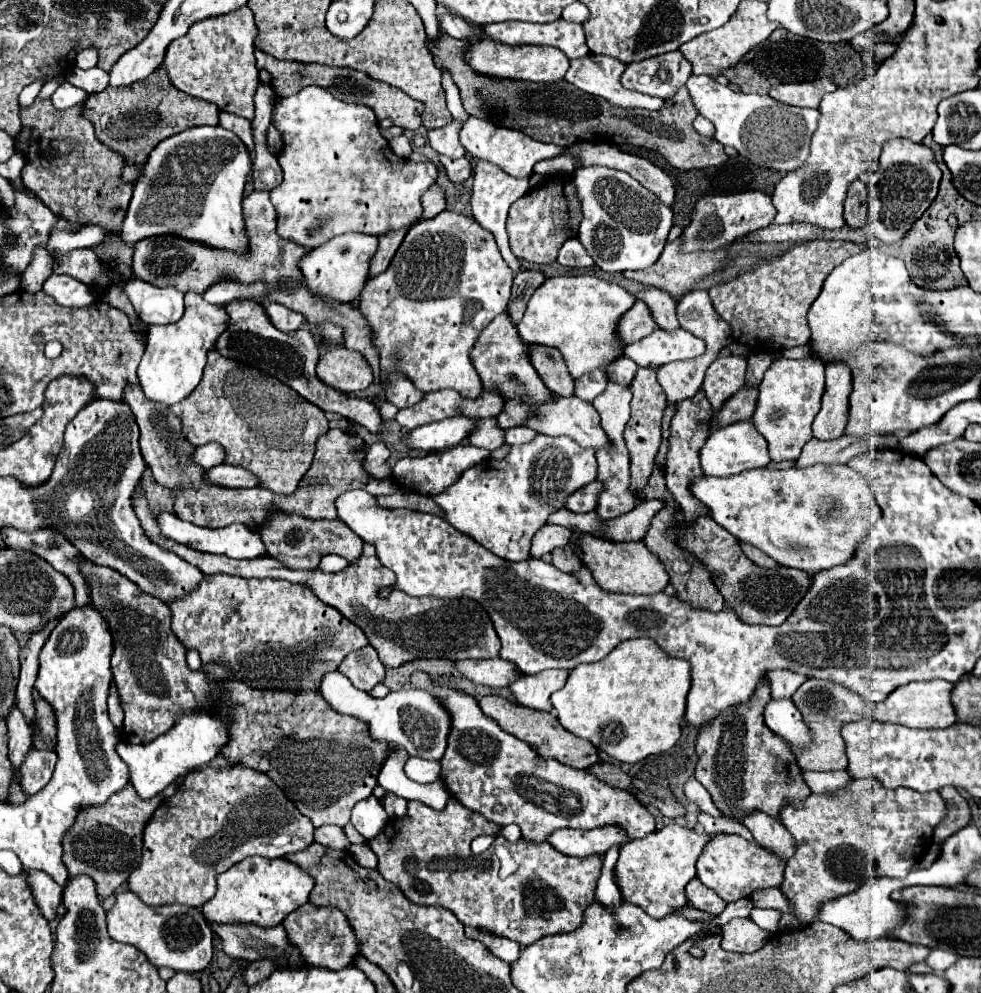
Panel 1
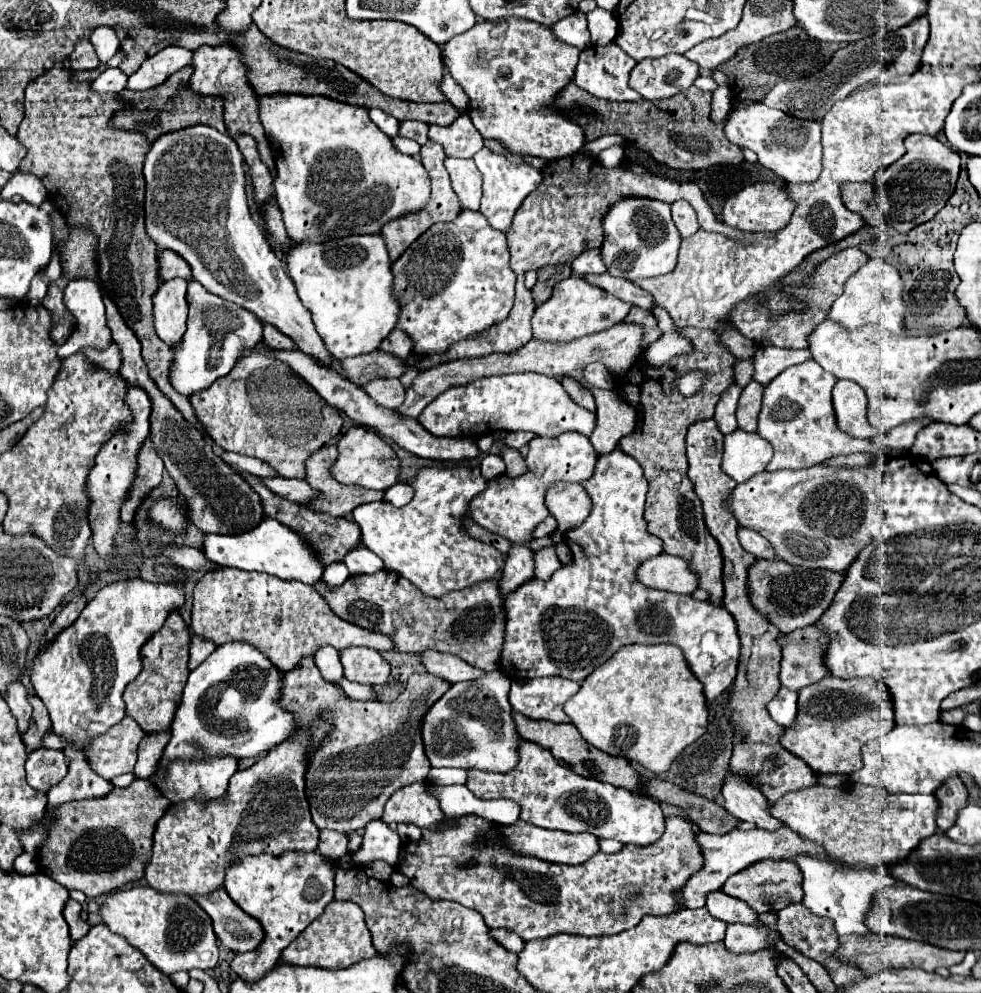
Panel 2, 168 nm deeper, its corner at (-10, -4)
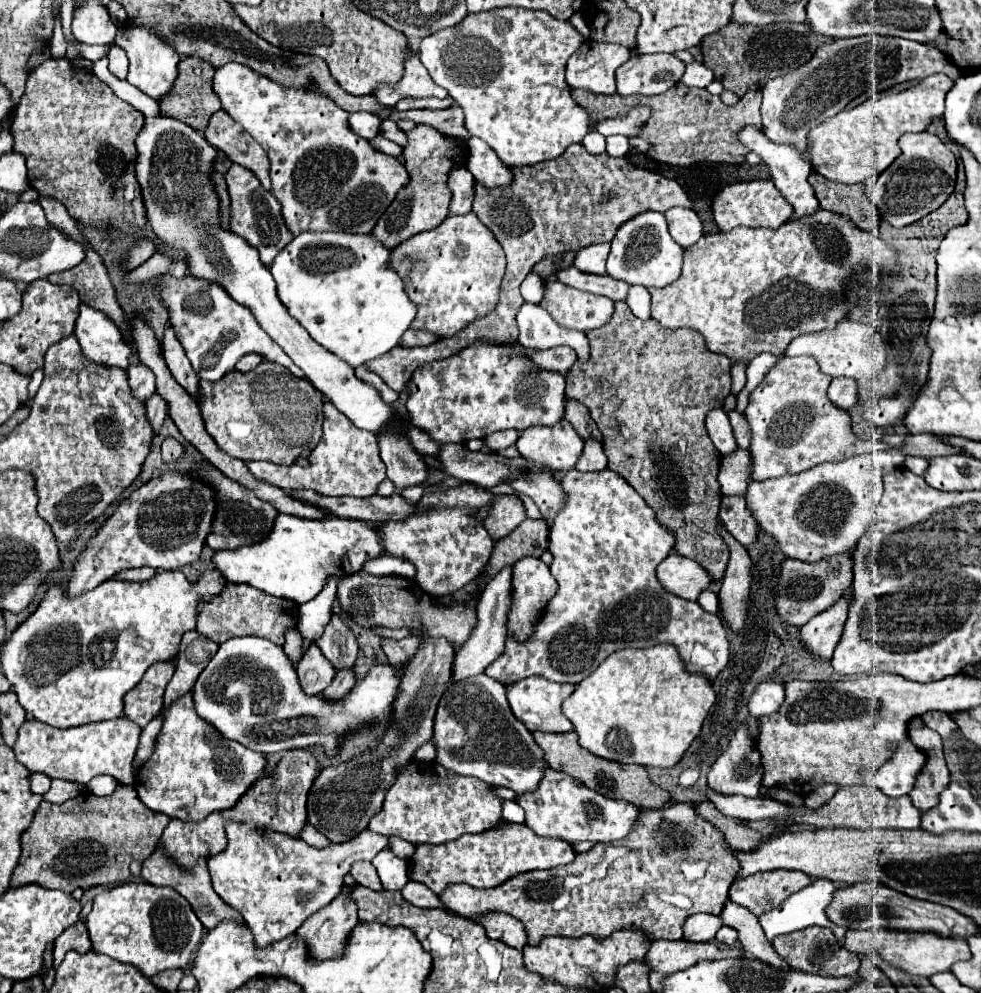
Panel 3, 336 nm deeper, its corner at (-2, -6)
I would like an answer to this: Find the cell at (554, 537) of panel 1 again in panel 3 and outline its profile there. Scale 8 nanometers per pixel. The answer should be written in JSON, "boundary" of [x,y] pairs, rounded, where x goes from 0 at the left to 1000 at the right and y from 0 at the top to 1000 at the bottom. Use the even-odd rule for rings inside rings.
{"boundary":[[[531,562],[529,566],[525,566],[521,612],[517,618],[517,638],[523,640],[523,645],[527,647],[537,647],[543,640],[545,628],[551,624],[551,618],[566,596],[568,596],[568,584],[562,580],[558,568],[554,568],[549,562]]]}

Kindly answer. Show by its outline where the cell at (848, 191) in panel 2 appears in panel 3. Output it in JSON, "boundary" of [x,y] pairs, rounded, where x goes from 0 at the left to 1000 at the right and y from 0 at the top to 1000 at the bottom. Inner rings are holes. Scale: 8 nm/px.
{"boundary":[[[825,175],[825,185],[829,187],[839,211],[865,218],[876,230],[892,238],[896,236],[898,216],[894,207],[890,207],[890,203],[884,199],[882,185],[853,185],[837,175]]]}

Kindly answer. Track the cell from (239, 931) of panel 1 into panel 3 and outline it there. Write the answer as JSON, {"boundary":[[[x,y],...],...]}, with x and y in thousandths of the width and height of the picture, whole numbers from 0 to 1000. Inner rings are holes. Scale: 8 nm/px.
{"boundary":[[[164,852],[160,856],[156,856],[156,860],[146,868],[146,876],[144,876],[144,884],[152,890],[158,890],[158,892],[172,892],[176,896],[180,896],[185,902],[191,904],[191,908],[195,910],[197,918],[201,920],[201,924],[205,926],[205,931],[209,933],[209,937],[215,937],[221,933],[223,926],[242,926],[242,928],[248,928],[246,920],[242,920],[242,916],[238,916],[233,910],[229,910],[223,900],[217,896],[215,892],[215,884],[213,884],[213,878],[211,878],[211,872],[209,872],[209,866],[205,866],[201,872],[189,876],[187,872],[180,872],[180,868],[176,868],[172,862],[166,860]]]}

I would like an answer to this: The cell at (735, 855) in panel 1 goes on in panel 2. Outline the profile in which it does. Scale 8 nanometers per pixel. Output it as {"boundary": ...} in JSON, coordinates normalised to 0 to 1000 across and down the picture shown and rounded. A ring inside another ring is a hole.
{"boundary":[[[776,866],[772,870],[766,870],[764,874],[757,874],[751,878],[751,882],[743,882],[743,886],[737,890],[737,898],[761,908],[772,920],[778,918],[794,918],[806,908],[817,908],[819,906],[819,896],[817,896],[817,876],[808,866]]]}

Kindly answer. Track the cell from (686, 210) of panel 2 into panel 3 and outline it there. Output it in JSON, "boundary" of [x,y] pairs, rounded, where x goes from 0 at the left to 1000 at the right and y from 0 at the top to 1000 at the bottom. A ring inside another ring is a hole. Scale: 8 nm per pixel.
{"boundary":[[[684,209],[678,213],[682,236],[696,250],[706,248],[717,238],[717,228],[713,218],[704,209]]]}

